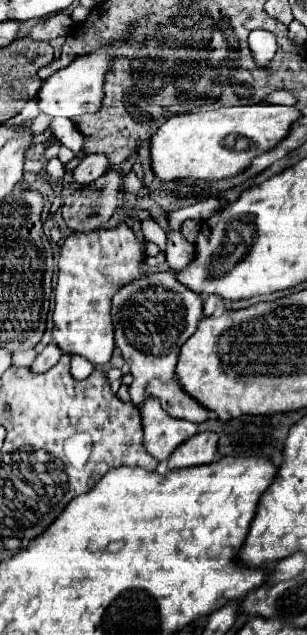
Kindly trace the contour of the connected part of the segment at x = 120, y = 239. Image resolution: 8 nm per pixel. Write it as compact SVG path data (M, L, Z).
M119 225L115 229L107 229L107 231L95 231L95 233L71 233L67 239L65 239L65 245L61 247L61 257L59 257L59 281L57 281L57 289L55 289L55 311L53 311L53 343L69 353L69 355L81 355L85 357L87 361L91 361L93 365L105 365L111 355L113 355L113 349L115 349L115 341L113 341L113 323L111 323L111 297L121 289L121 285L127 285L135 279L141 277L141 265L145 261L145 253L141 253L141 245L135 237L135 233L127 227L127 225Z

